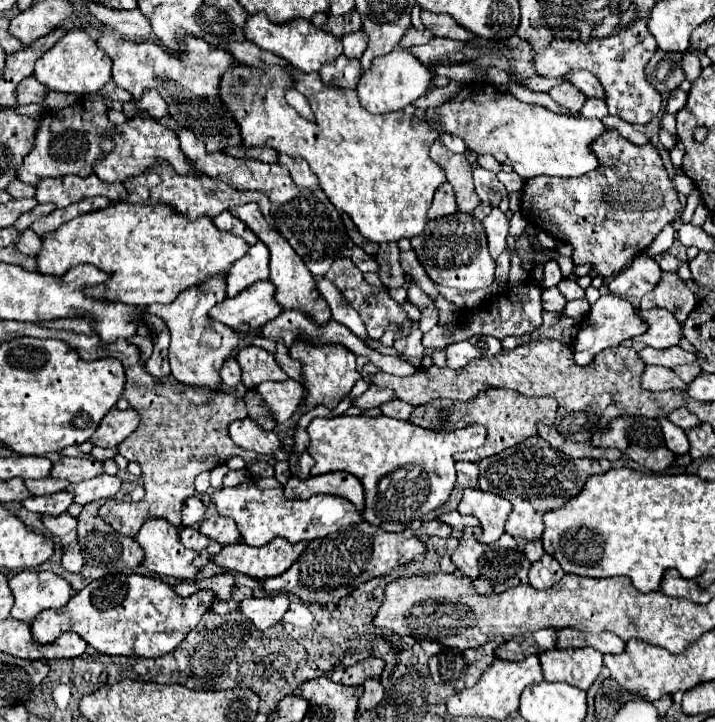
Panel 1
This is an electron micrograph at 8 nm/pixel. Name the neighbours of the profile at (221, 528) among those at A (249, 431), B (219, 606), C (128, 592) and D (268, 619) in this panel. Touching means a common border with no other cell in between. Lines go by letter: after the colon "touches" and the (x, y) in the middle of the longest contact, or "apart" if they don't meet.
A: apart
B: apart
C: apart
D: apart

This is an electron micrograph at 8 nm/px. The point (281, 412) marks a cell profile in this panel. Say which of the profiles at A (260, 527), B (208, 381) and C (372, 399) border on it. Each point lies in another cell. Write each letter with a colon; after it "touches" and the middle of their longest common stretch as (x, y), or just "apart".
A: apart
B: apart
C: apart

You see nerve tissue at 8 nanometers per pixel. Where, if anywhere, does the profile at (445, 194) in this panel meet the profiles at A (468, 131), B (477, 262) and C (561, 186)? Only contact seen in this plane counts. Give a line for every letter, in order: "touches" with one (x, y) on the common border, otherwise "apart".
A: apart
B: touches (443, 216)
C: apart

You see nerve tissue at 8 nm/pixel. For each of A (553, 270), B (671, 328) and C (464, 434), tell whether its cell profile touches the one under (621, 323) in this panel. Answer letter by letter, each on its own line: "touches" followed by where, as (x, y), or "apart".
A: apart
B: touches (644, 321)
C: apart

